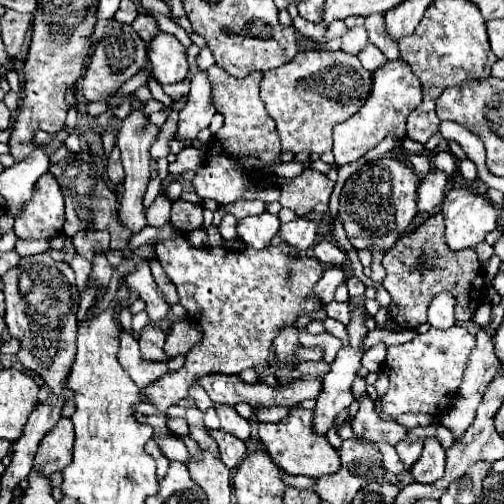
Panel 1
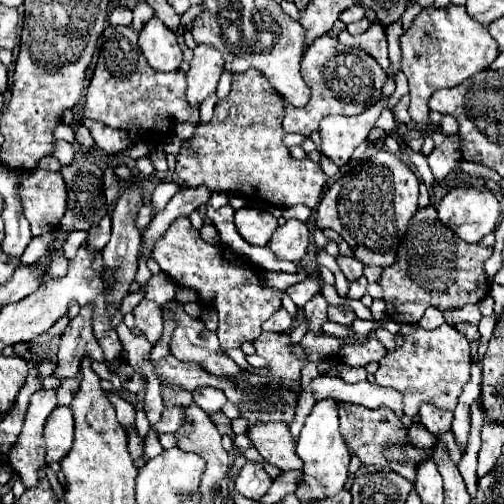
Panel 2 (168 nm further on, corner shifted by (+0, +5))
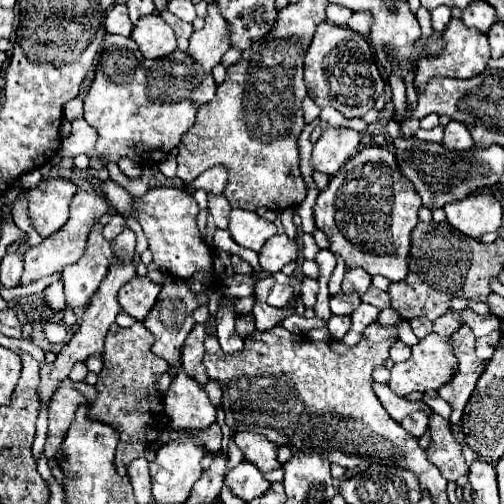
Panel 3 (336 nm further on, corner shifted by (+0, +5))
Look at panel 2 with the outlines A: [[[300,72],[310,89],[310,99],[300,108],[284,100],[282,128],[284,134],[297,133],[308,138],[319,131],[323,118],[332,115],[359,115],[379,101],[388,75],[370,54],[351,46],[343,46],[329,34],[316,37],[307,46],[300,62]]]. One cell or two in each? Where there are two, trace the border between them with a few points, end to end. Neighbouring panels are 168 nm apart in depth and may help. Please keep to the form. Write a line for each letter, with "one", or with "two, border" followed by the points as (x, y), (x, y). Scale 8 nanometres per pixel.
A: one

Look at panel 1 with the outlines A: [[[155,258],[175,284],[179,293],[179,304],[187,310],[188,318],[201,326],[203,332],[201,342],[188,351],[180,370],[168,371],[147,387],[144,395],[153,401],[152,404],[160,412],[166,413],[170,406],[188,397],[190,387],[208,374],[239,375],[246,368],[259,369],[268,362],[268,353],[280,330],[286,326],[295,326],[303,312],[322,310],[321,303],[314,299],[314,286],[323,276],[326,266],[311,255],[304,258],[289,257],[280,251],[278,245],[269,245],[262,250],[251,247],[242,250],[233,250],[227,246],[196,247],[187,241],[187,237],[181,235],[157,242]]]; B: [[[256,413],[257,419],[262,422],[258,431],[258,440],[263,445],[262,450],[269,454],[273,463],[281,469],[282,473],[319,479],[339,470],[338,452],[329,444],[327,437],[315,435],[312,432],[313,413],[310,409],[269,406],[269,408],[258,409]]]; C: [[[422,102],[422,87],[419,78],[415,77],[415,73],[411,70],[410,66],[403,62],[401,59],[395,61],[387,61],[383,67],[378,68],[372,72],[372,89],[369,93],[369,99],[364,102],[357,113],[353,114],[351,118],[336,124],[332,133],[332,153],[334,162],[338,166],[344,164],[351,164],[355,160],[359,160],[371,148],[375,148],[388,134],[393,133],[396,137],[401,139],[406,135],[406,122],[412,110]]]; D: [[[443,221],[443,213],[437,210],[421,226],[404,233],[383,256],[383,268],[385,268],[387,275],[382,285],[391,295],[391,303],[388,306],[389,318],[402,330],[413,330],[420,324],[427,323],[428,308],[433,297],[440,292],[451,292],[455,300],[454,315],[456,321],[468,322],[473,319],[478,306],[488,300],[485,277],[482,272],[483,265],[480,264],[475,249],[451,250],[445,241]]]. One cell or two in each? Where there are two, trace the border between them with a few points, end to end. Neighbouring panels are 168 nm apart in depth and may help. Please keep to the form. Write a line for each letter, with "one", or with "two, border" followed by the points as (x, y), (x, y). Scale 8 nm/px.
A: one
B: two, border (289, 409), (279, 421), (262, 423)
C: one
D: one

